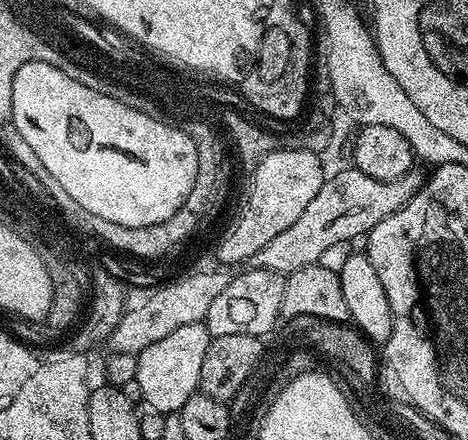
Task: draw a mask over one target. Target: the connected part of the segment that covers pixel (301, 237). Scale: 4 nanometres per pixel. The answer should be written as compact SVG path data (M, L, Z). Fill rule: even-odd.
M416 167L393 181L370 179L370 175L358 168L347 168L325 179L318 195L310 199L306 211L298 215L295 223L286 227L286 231L281 231L275 239L270 239L262 251L252 256L251 264L255 268L287 275L317 264L326 247L352 243L355 237L363 238L378 223L382 223L386 215L394 215L394 211L402 208L424 186L426 180L425 174L420 174Z

